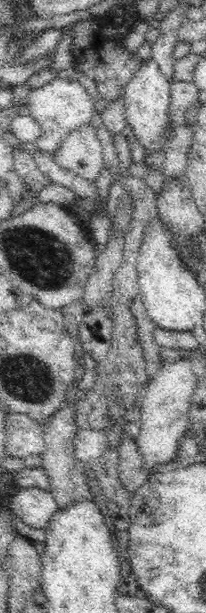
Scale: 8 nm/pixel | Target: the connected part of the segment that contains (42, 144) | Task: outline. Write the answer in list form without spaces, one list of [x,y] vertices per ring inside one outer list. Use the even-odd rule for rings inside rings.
[[[57,77],[40,88],[30,90],[28,114],[40,125],[40,136],[34,141],[36,148],[46,154],[54,154],[61,142],[76,127],[90,123],[94,106],[86,88],[78,80]]]

